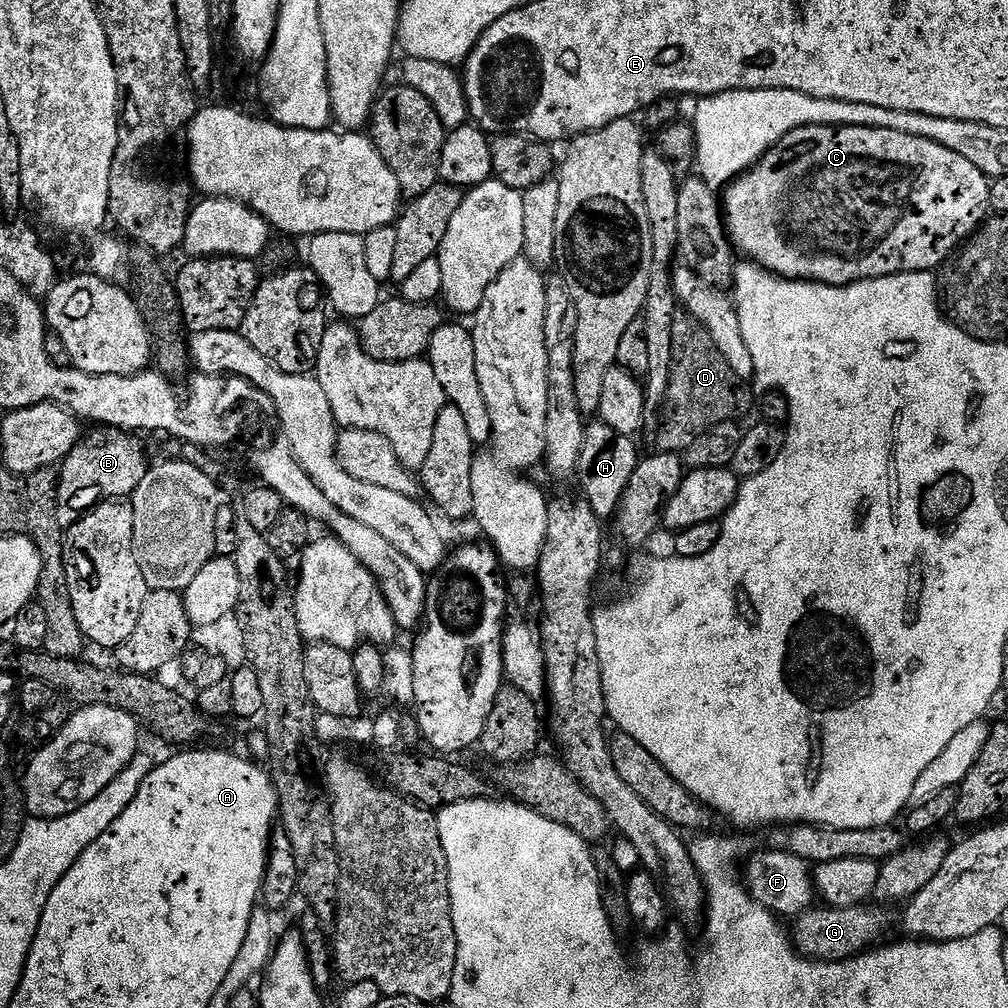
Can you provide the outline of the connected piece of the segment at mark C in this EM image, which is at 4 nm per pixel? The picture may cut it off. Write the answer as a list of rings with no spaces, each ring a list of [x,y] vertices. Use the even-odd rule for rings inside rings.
[[[811,124],[795,128],[784,137],[752,168],[736,177],[722,192],[722,208],[726,213],[727,234],[735,251],[751,263],[772,272],[781,280],[810,280],[814,284],[829,284],[844,288],[847,284],[857,284],[860,280],[873,280],[883,276],[893,276],[899,272],[932,272],[948,263],[950,257],[977,232],[989,215],[988,186],[990,180],[962,154],[938,146],[926,138],[914,134],[902,134],[902,130],[867,128],[846,124]]]

